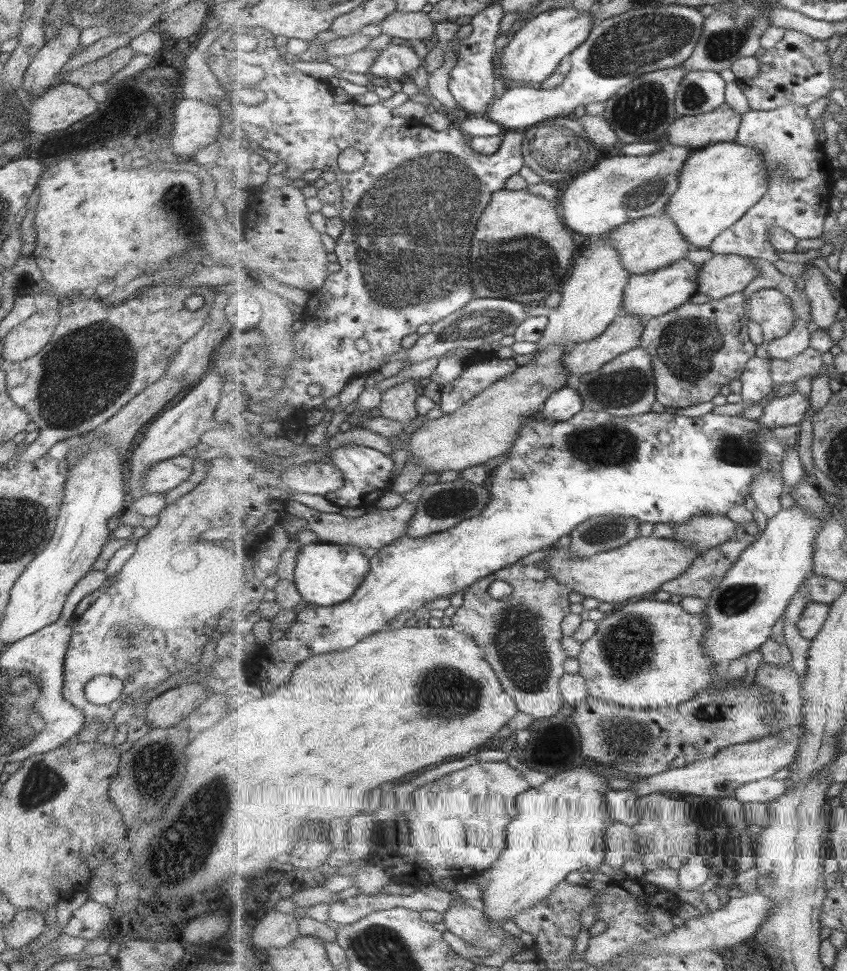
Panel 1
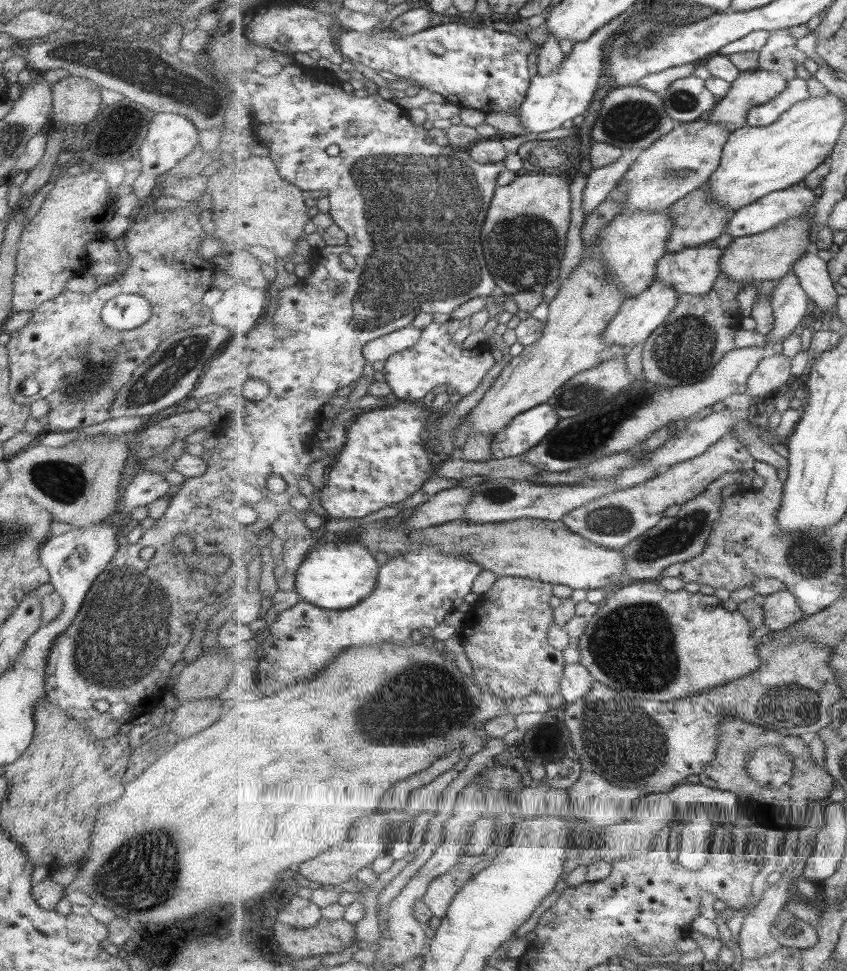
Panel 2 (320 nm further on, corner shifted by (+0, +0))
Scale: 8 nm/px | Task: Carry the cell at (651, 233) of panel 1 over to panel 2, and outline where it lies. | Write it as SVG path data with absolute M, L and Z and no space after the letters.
M703 186L677 201L666 212L673 219L673 233L669 237L667 250L668 252L681 252L687 248L697 248L701 244L707 244L707 242L715 241L719 236L723 236L725 228L735 216L736 210L724 207L707 189L707 186Z

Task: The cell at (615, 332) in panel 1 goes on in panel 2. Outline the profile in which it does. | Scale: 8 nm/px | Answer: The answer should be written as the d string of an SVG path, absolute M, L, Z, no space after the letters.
M656 280L649 290L627 300L621 307L620 314L617 314L608 328L604 330L606 343L631 347L639 342L645 342L659 329L668 320L673 310L677 309L681 296L675 288L667 285L666 282Z

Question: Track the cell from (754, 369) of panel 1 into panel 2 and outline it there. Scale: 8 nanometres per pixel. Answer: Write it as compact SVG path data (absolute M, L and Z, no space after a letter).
M793 273L778 281L771 294L776 325L765 340L768 346L782 342L792 332L799 331L801 320L809 310L810 298L801 286L799 276Z

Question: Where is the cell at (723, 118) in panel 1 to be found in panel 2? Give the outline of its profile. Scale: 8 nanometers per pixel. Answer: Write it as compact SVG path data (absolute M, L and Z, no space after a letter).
M743 71L732 83L727 96L706 115L706 121L725 123L731 132L743 128L747 125L748 112L754 106L761 106L780 96L788 89L788 81L779 72Z

